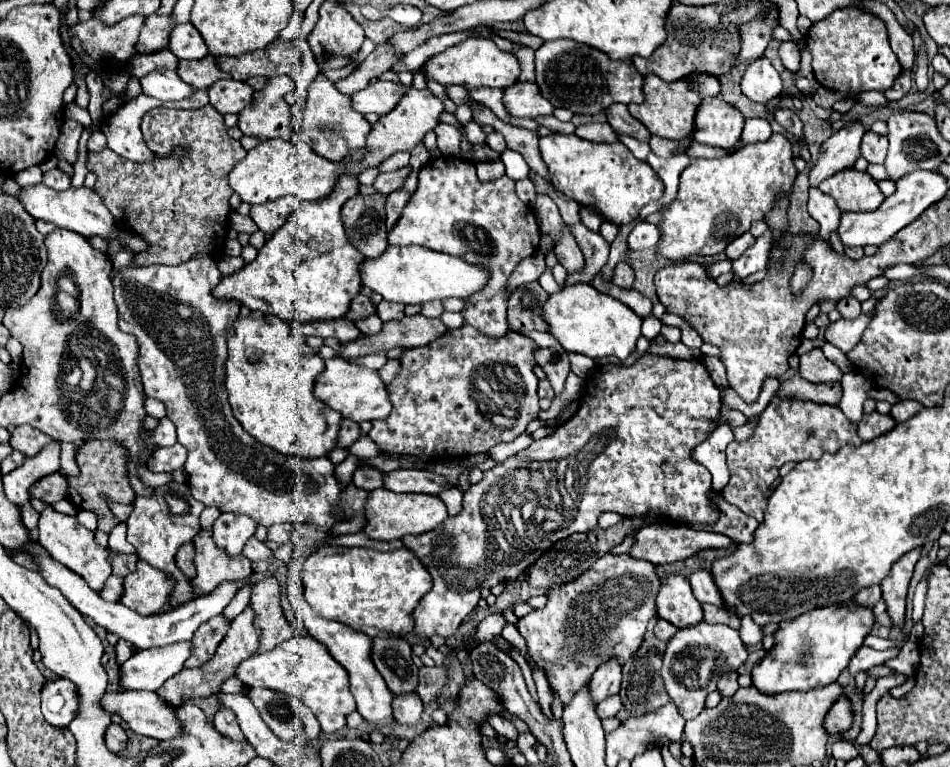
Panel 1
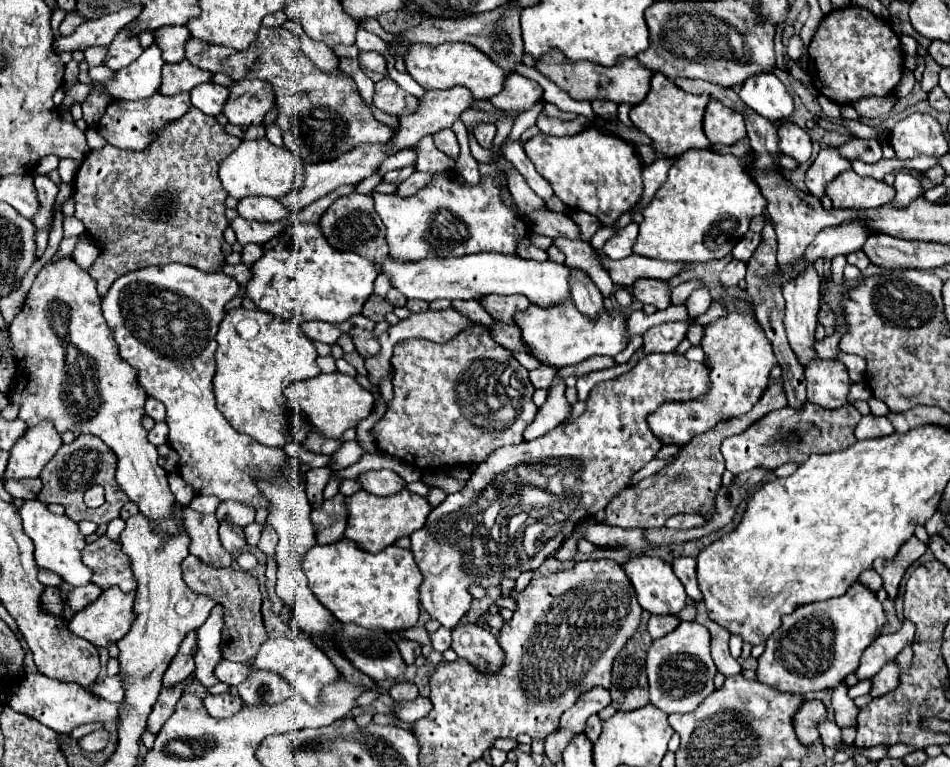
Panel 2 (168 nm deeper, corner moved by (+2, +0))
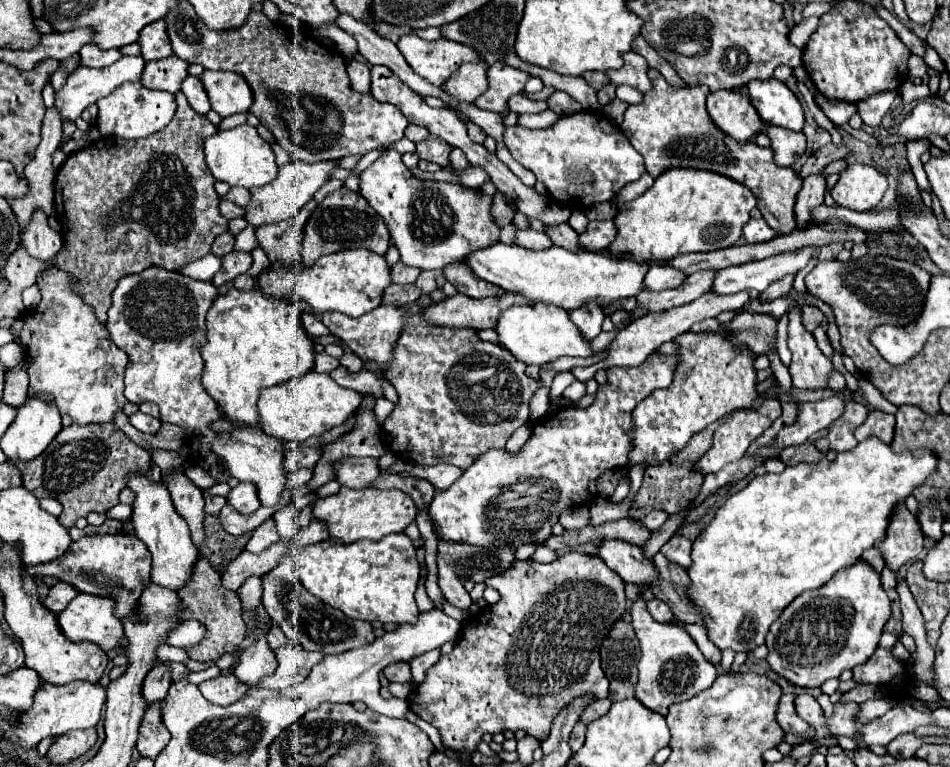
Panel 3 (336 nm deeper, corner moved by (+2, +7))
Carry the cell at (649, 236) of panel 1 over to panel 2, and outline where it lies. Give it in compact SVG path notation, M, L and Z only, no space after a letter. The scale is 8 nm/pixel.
M628 223L624 229L618 229L602 247L602 251L610 257L610 259L624 259L628 255L632 255L632 245L636 241L638 235L638 225L636 223Z

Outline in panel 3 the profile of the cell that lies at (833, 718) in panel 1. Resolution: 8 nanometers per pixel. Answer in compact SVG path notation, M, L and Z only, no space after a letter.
M784 694L780 698L780 708L778 708L778 720L780 720L780 726L784 728L784 732L790 732L790 734L808 734L810 732L810 724L804 722L798 712L796 712L796 694Z

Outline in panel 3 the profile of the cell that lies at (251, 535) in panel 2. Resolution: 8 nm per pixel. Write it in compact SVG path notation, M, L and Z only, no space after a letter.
M286 490L280 497L280 502L275 507L260 506L256 512L252 514L240 514L236 512L230 504L226 504L220 512L220 522L224 526L226 532L240 536L246 532L254 532L264 520L268 520L272 514L275 514L279 509L288 505L291 501L291 490Z

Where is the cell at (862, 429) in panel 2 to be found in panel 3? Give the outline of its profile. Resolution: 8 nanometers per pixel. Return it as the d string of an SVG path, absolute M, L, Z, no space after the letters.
M878 410L868 412L868 418L864 420L864 424L860 424L854 430L854 436L856 440L864 440L868 436L880 436L880 440L890 444L894 436L894 414L886 414Z

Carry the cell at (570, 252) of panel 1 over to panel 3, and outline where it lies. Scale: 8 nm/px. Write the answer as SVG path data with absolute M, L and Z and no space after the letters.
M584 304L576 310L570 312L572 322L580 328L580 332L584 332L584 336L596 338L602 332L602 322L604 322L604 310L598 304Z

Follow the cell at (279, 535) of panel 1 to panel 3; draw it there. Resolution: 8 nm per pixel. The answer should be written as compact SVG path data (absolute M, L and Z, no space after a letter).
M266 520L264 524L260 524L260 528L256 528L256 532L252 532L252 538L246 544L248 552L262 552L266 550L270 544L274 544L278 540L278 530L276 530L276 522L274 520Z

